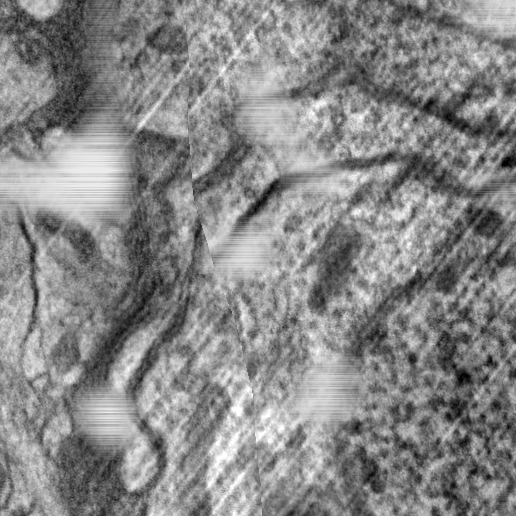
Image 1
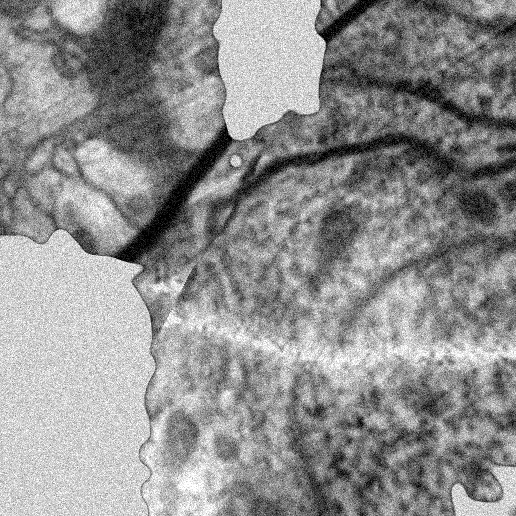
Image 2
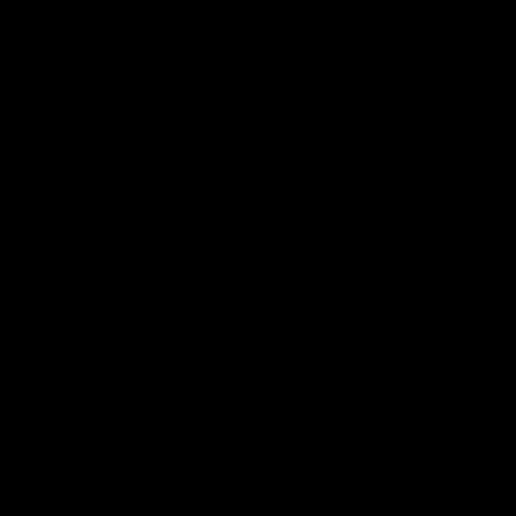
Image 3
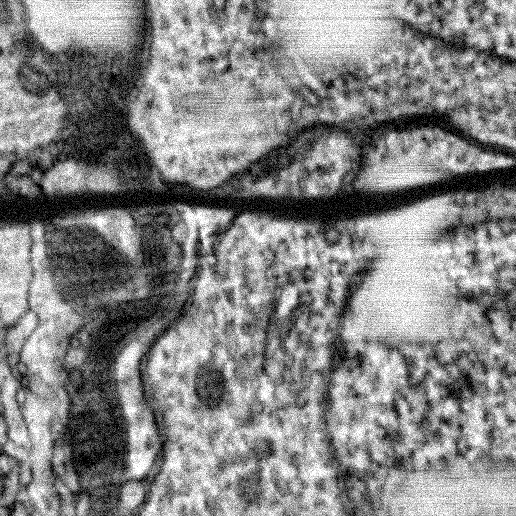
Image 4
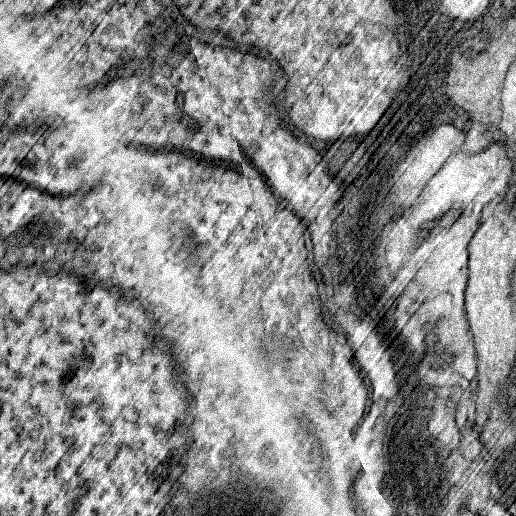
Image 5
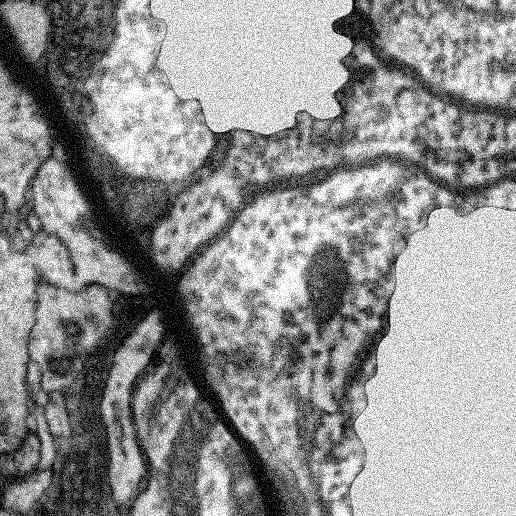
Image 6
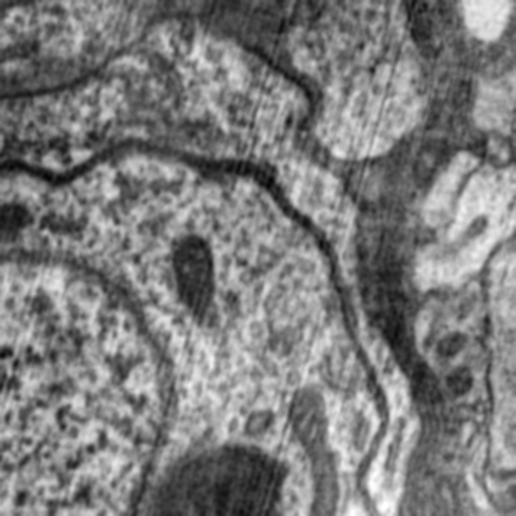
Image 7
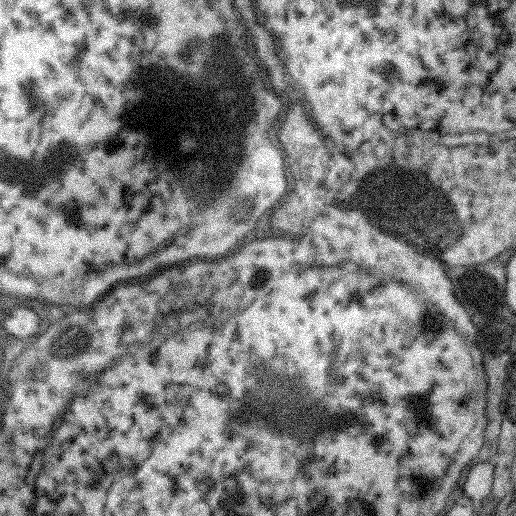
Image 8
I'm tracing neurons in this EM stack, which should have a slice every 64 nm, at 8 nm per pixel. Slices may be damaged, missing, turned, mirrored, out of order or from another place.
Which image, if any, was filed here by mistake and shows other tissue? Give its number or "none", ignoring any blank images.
8

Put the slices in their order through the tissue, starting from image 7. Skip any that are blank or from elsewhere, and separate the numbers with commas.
7, 6, 5, 1, 2, 4

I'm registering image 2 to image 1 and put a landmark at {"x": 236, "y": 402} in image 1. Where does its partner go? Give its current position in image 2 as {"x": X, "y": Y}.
{"x": 204, "y": 431}

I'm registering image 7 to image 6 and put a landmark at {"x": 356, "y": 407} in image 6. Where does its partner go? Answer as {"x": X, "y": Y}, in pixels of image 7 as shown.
{"x": 157, "y": 387}

